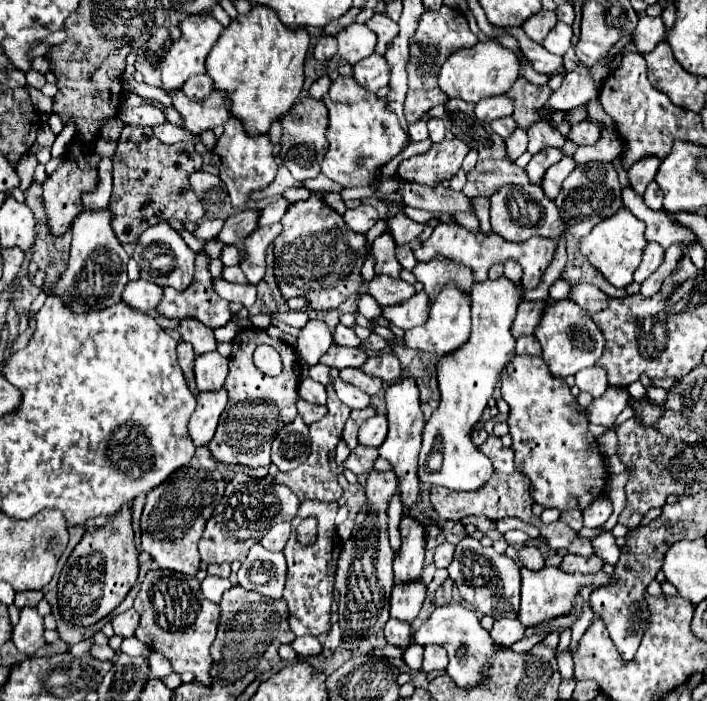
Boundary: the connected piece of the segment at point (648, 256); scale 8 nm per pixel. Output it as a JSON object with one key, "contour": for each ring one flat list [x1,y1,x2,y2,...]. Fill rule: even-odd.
{"contour":[[647,243,645,253,643,253,643,261,635,271,635,281,637,283,643,283,649,275,655,273,655,269,663,263,663,253,665,251,661,251,661,247,657,243]]}

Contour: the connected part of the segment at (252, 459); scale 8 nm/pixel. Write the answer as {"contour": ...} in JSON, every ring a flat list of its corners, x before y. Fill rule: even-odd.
{"contour":[[241,329,237,333,237,337,233,339,233,351,229,357,229,375,225,381,225,389,229,391,229,403,219,419,217,425,217,433,215,437,209,441,209,451,211,455,221,461,221,463,229,463,229,465,249,465,249,467,263,467,271,463,271,441,273,435,277,435,277,431,281,431,281,427,289,425,295,415,297,415,297,397,299,397,299,377,295,373,295,365,297,365,297,357,295,357,295,349,285,343,285,341,277,341,269,335,265,335,263,331,255,331,259,333,259,337,253,337,247,343,247,329],[259,343,267,343,271,345,283,361,283,371,277,377,269,377,263,375,255,363,253,363,253,349]]}

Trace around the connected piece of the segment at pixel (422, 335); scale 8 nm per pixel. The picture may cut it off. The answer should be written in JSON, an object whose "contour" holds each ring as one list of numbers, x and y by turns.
{"contour":[[447,283,441,289,441,295,437,295,435,303,431,305,429,321,423,327,409,329,403,341,405,341,405,347,411,347,411,349,429,351,433,355,447,355,469,339,469,329,471,329,471,297,469,293,461,291,461,287,457,287,455,283]]}

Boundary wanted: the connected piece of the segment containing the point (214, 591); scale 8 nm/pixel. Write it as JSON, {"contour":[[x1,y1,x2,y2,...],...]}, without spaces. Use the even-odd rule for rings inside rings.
{"contour":[[209,575,209,577,201,583,203,595,205,595,209,601,215,601,215,603,221,601,221,595,223,595,229,587,231,587,231,581,229,581,229,579,219,579,219,577,213,577,213,575]]}

